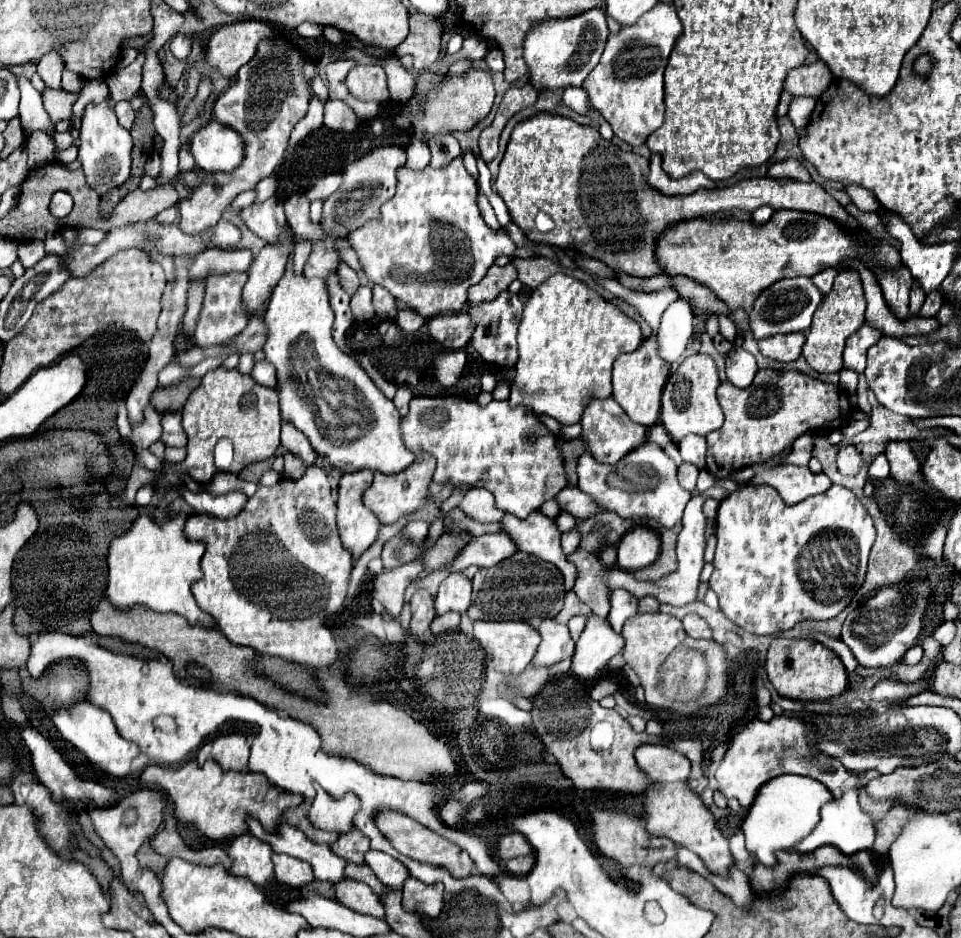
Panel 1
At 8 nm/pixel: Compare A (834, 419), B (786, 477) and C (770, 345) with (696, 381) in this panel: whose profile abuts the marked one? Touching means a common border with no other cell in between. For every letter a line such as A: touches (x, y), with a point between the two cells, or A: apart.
A: touches (721, 410)
B: apart
C: apart

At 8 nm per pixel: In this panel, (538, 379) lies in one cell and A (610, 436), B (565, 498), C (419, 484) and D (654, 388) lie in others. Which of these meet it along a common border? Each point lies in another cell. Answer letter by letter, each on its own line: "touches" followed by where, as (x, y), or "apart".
A: touches (590, 402)
B: apart
C: apart
D: touches (615, 359)

